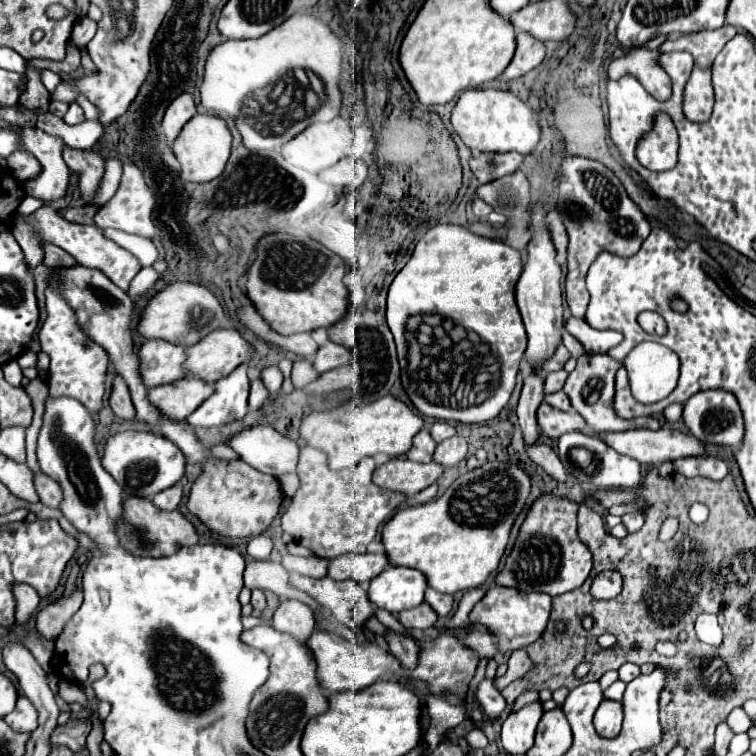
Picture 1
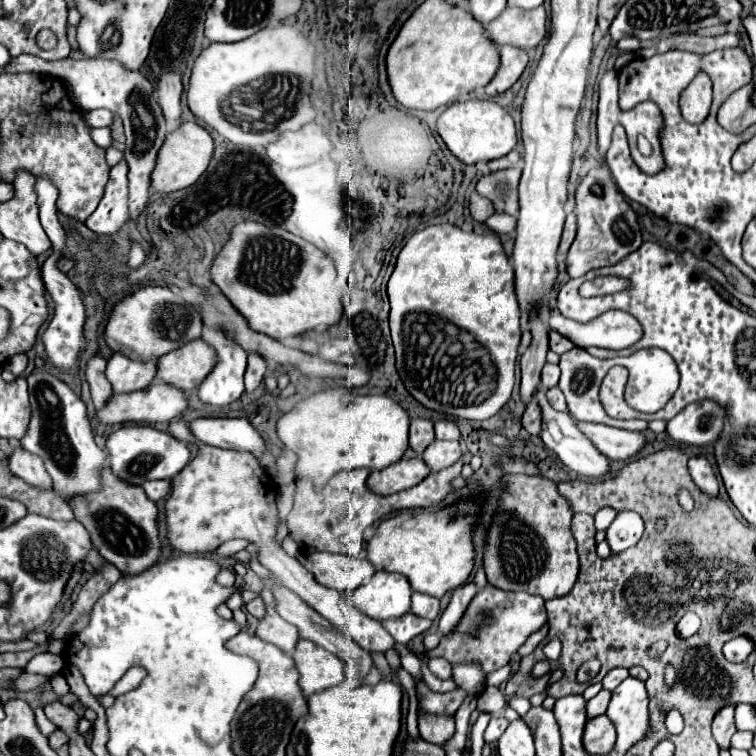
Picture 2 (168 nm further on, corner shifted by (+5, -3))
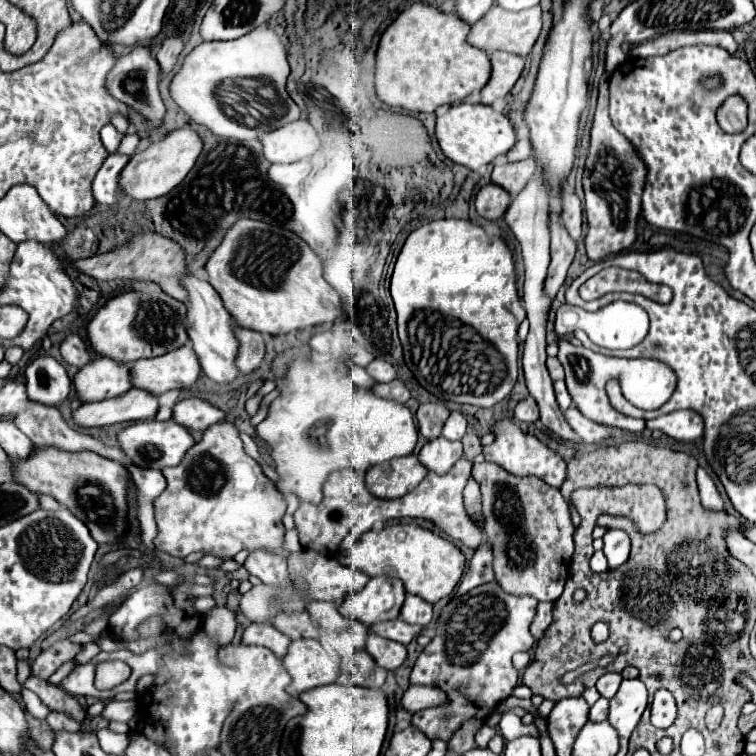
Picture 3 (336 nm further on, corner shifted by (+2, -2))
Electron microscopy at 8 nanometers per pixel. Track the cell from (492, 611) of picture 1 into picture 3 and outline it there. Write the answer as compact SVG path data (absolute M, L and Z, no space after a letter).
M492 581L482 587L476 587L474 591L468 591L466 595L452 599L440 613L436 635L434 639L424 647L424 651L418 655L416 665L410 675L410 683L416 685L432 685L440 687L448 693L448 703L436 709L424 709L412 715L412 723L426 733L428 739L444 739L448 741L450 735L468 719L478 717L486 719L500 701L512 695L512 689L518 685L518 671L512 665L512 655L518 651L530 651L534 647L534 637L530 635L530 623L534 621L538 607L538 599L530 595L510 595L502 591L502 587Z

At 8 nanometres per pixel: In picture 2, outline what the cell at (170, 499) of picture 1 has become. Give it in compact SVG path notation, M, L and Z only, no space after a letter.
M147 480L147 484L143 484L143 490L153 502L157 502L169 494L171 486L169 480Z

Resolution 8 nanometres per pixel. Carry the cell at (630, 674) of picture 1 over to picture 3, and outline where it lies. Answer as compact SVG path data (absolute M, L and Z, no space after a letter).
M606 673L606 675L602 675L602 677L598 679L596 689L600 691L602 697L612 699L612 697L616 695L618 687L620 687L620 681L622 681L622 675L620 675L620 673Z

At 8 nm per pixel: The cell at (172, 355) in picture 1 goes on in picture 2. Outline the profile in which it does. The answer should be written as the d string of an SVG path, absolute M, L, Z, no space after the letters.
M113 354L107 360L105 376L113 388L113 392L137 392L149 386L155 378L157 364L155 362L139 362L129 360L123 354Z

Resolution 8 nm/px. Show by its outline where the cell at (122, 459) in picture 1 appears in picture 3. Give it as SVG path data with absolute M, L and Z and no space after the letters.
M152 419L152 421L138 421L138 423L132 423L126 429L122 429L118 433L118 443L132 465L142 467L142 469L164 469L164 467L182 463L182 459L194 445L194 439L184 427L174 423L172 419L170 421Z

